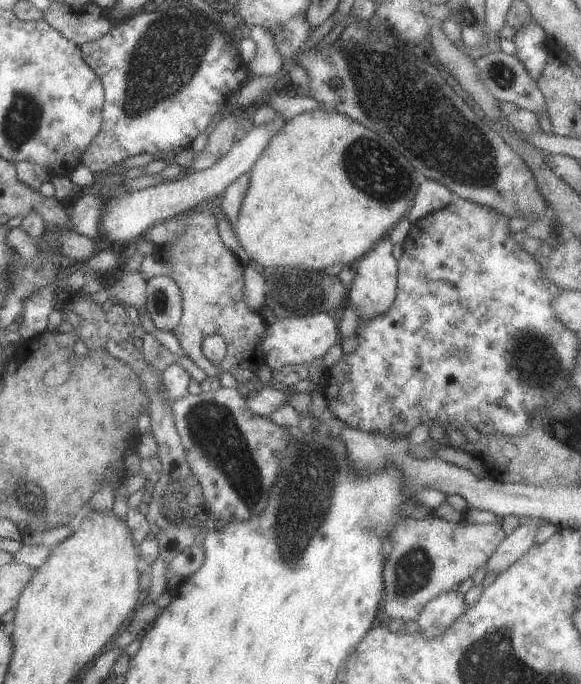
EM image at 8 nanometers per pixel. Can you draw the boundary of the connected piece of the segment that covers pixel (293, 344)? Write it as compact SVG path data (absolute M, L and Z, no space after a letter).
M314 312L298 317L277 318L271 324L267 324L265 332L260 338L258 351L263 356L264 363L270 370L281 368L281 366L309 364L325 354L325 351L337 342L337 322L326 312Z

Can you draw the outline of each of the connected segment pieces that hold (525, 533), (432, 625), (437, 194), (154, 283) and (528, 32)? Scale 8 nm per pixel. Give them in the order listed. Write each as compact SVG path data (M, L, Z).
M530 517L529 522L519 525L515 532L506 534L505 538L499 542L499 546L493 551L493 554L486 560L483 566L484 574L497 576L503 570L507 570L533 544L537 526L541 526L541 524L543 524L543 520Z
M456 588L437 594L428 601L419 612L417 619L417 632L424 638L437 637L444 632L457 616L466 608L464 596Z
M424 178L423 182L417 186L412 205L404 214L404 218L412 223L414 220L425 216L425 214L431 214L431 212L443 208L454 198L455 196L451 194L451 190L447 186L443 186L441 182Z
M167 275L145 281L145 310L155 328L172 331L179 322L182 308L177 284Z
M537 23L525 24L514 31L512 43L515 44L515 55L520 58L529 78L537 82L548 57L545 50L546 36Z

